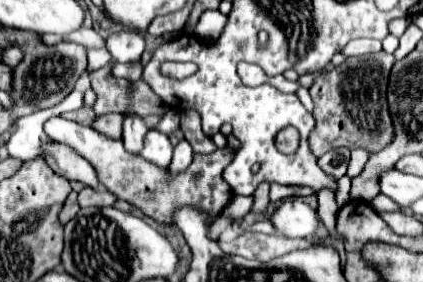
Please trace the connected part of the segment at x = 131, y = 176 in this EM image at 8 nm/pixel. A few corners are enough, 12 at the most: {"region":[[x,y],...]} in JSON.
{"region":[[55,116],[51,140],[95,166],[109,192],[171,224],[175,206],[217,214],[229,146],[195,154],[179,178],[121,140]]}

